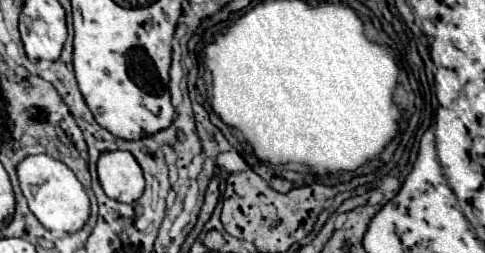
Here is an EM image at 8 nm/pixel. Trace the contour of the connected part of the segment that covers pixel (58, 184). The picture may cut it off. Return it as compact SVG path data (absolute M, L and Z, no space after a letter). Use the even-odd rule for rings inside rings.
M28 155L24 157L18 167L18 181L20 189L28 201L30 211L36 215L36 219L50 231L78 231L88 221L90 215L90 199L82 187L82 183L76 179L76 175L58 159L50 155Z

